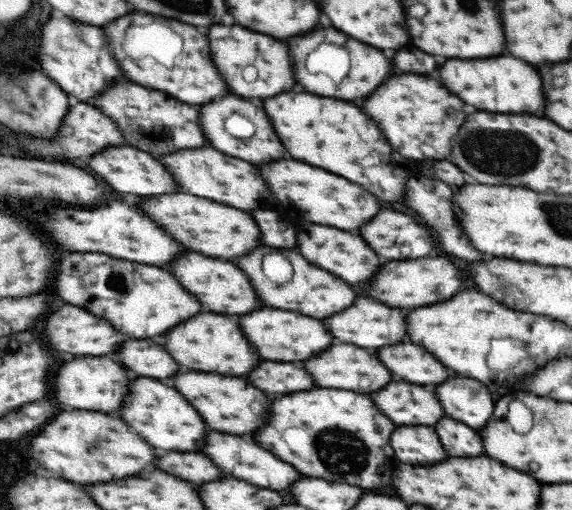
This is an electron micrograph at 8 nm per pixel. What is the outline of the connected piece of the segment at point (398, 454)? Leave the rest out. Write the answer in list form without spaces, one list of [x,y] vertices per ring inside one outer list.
[[[397,427],[389,437],[389,445],[395,459],[409,465],[431,465],[447,457],[431,427]]]

